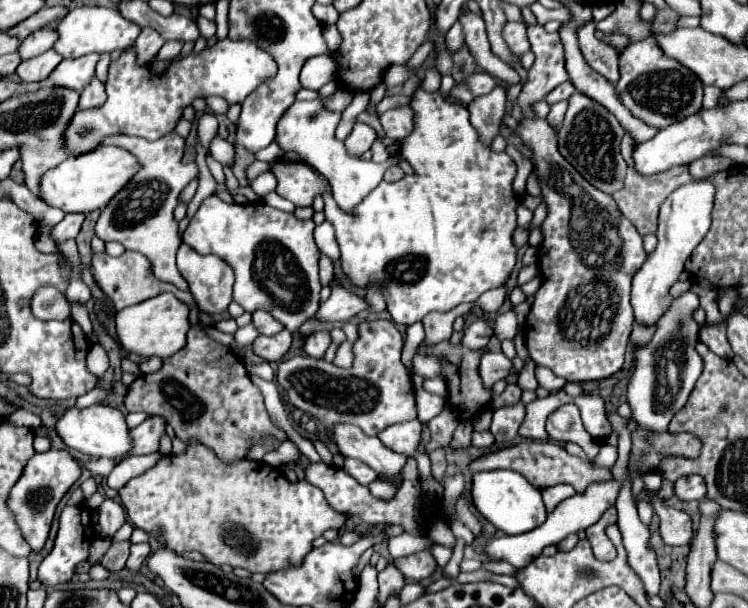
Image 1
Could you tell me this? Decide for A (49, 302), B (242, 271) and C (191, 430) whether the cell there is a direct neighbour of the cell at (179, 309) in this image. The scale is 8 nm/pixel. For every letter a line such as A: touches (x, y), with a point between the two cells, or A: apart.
A: apart
B: apart
C: touches (181, 347)

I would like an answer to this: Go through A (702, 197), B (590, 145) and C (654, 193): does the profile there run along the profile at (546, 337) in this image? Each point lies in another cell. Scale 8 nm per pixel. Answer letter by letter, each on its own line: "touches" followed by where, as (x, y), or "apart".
A: touches (631, 288)
B: touches (576, 169)
C: touches (626, 217)

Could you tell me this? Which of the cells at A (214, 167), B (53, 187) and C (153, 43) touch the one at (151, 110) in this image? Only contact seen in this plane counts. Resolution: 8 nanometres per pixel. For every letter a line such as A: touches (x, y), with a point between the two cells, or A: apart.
A: apart
B: touches (84, 153)
C: touches (137, 60)

